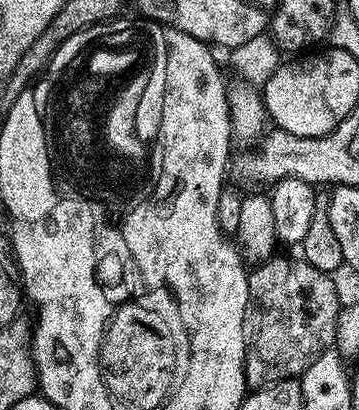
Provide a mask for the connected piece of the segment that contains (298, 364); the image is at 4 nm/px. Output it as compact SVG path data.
M272 254L250 269L247 281L251 295L249 343L247 346L247 387L254 390L267 384L301 377L313 361L336 343L341 297L328 273L309 266L302 258Z

